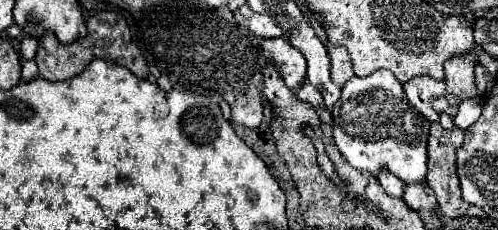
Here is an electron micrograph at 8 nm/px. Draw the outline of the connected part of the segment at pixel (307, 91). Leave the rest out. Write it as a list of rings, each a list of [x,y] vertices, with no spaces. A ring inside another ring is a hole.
[[[305,81],[305,83],[295,91],[295,95],[297,95],[301,101],[307,101],[307,103],[313,105],[313,109],[319,113],[323,125],[329,125],[329,123],[331,123],[333,117],[331,117],[331,113],[327,113],[325,105],[323,105],[323,97],[321,97],[321,93],[319,93],[315,87],[311,87],[311,83]]]

